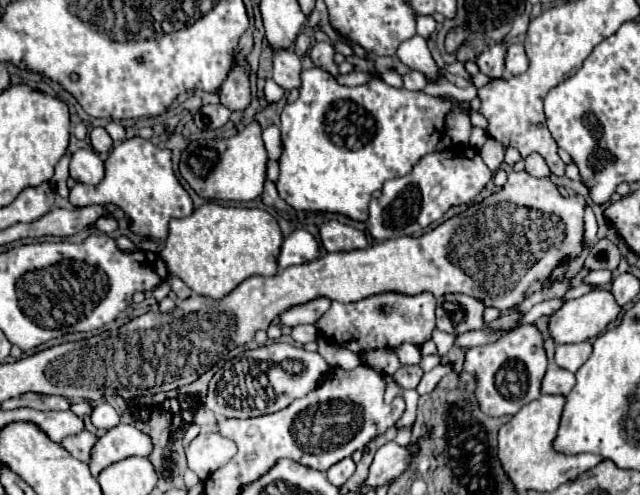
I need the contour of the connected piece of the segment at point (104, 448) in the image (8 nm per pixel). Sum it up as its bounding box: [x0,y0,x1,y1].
[89,424,151,476]

